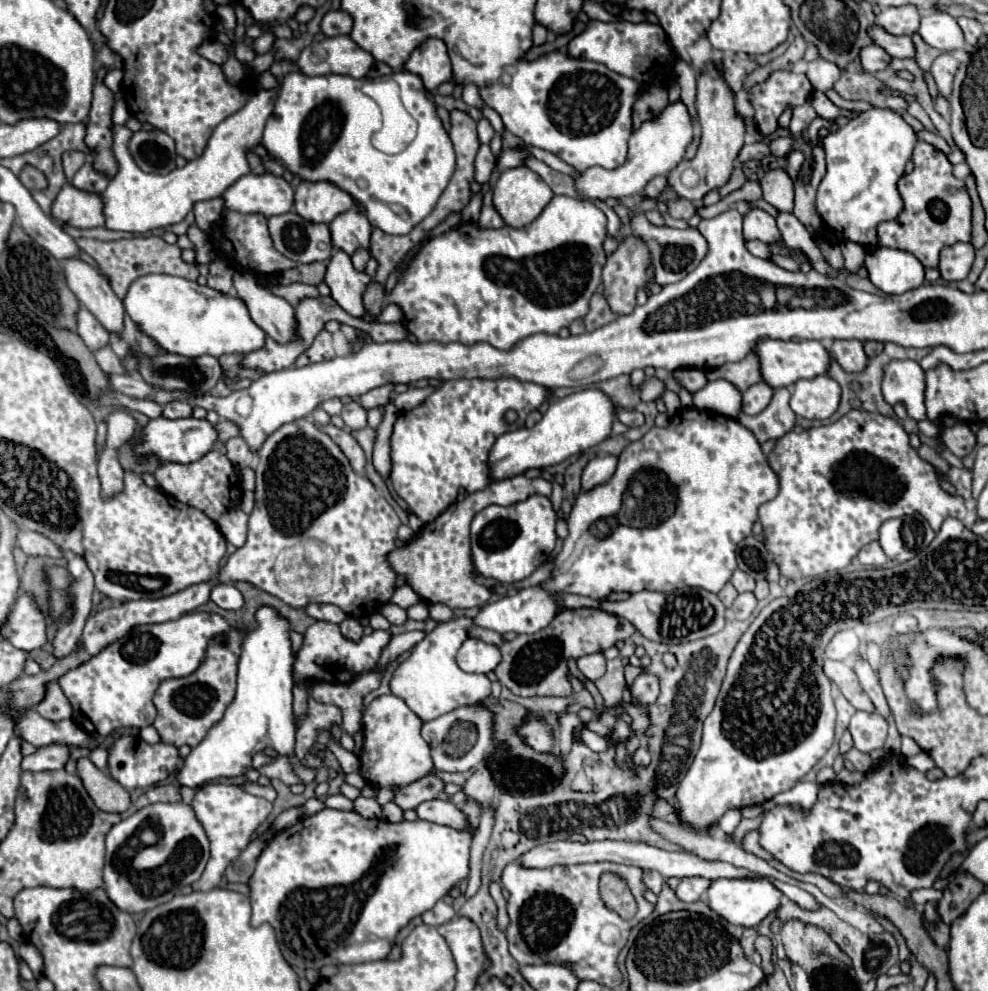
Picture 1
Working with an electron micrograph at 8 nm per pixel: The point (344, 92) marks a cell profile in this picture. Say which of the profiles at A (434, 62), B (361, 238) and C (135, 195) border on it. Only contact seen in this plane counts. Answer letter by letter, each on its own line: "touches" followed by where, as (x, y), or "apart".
A: touches (419, 76)
B: touches (365, 215)
C: touches (270, 114)

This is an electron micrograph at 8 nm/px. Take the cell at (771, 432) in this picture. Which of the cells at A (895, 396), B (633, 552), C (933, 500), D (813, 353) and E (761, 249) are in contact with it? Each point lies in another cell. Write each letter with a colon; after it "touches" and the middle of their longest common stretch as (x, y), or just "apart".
A: apart
B: touches (750, 429)
C: touches (784, 434)
D: touches (782, 386)
E: apart

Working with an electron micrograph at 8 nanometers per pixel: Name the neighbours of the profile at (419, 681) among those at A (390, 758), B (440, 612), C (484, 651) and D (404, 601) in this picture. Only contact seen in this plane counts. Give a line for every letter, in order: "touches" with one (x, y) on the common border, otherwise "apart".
A: touches (407, 705)
B: touches (447, 620)
C: touches (462, 668)
D: apart

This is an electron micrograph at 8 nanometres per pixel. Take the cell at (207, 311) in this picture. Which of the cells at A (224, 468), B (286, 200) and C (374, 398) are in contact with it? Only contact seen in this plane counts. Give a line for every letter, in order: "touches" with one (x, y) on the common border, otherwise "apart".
A: apart
B: apart
C: apart

